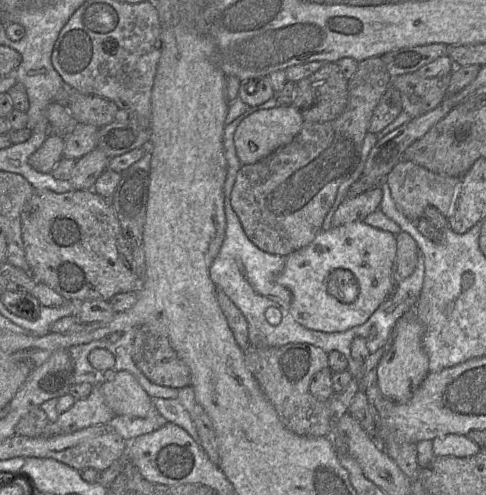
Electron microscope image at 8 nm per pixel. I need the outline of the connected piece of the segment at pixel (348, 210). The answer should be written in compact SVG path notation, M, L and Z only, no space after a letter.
M376 186L354 198L345 198L333 215L332 227L364 221L369 214L379 209L382 196L380 186Z

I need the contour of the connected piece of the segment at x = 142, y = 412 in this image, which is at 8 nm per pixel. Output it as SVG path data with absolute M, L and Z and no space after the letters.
M118 371L111 380L105 381L100 386L101 394L106 405L116 416L128 416L133 418L150 418L160 414L152 399L140 386L135 377L128 371Z

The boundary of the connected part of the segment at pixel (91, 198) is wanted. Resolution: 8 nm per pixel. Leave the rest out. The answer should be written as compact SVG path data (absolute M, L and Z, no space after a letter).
M35 190L22 214L22 239L29 274L36 283L43 283L67 300L104 300L119 293L136 292L141 280L132 271L133 248L121 229L117 215L109 199L93 190L73 190L55 193L50 190Z

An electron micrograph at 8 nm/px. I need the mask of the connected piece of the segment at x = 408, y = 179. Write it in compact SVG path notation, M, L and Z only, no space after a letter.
M399 161L385 177L385 183L397 209L411 221L422 217L428 206L436 207L449 218L454 212L460 191L460 177L439 175L408 161Z

